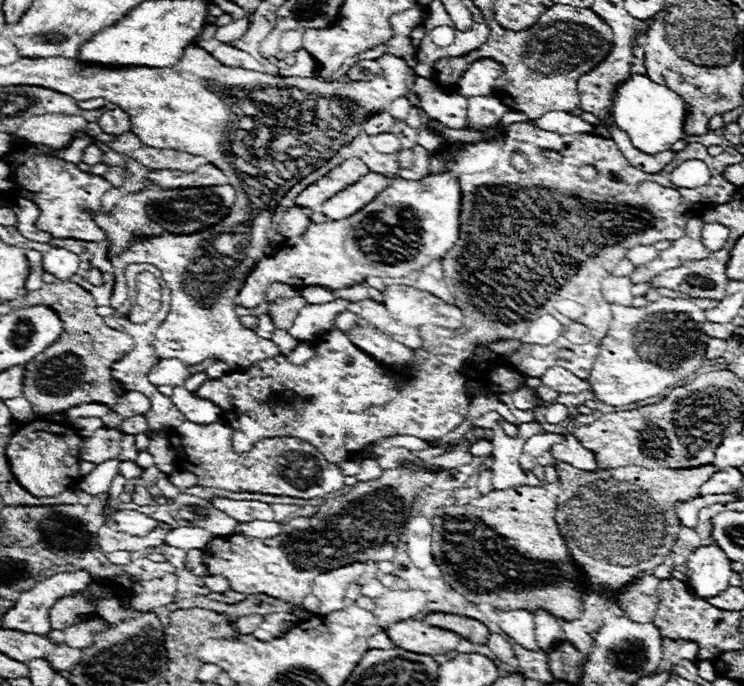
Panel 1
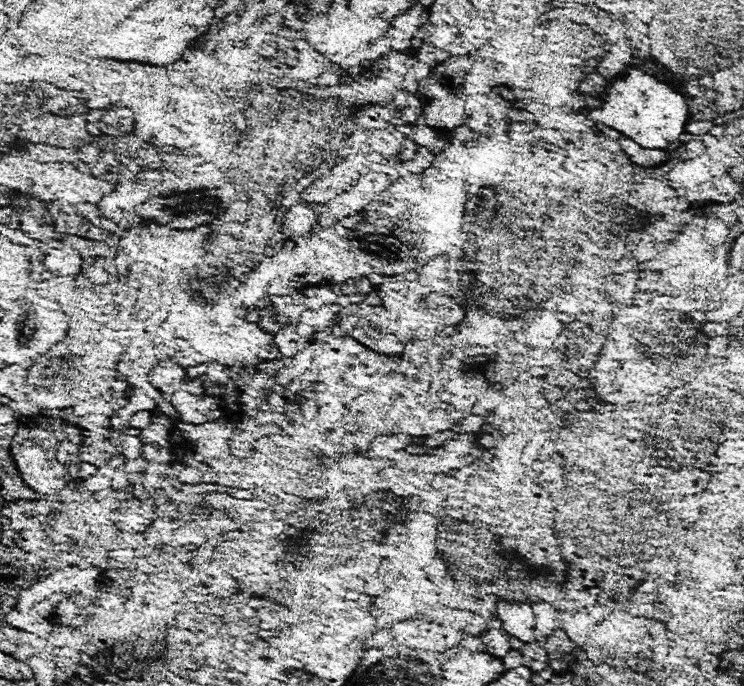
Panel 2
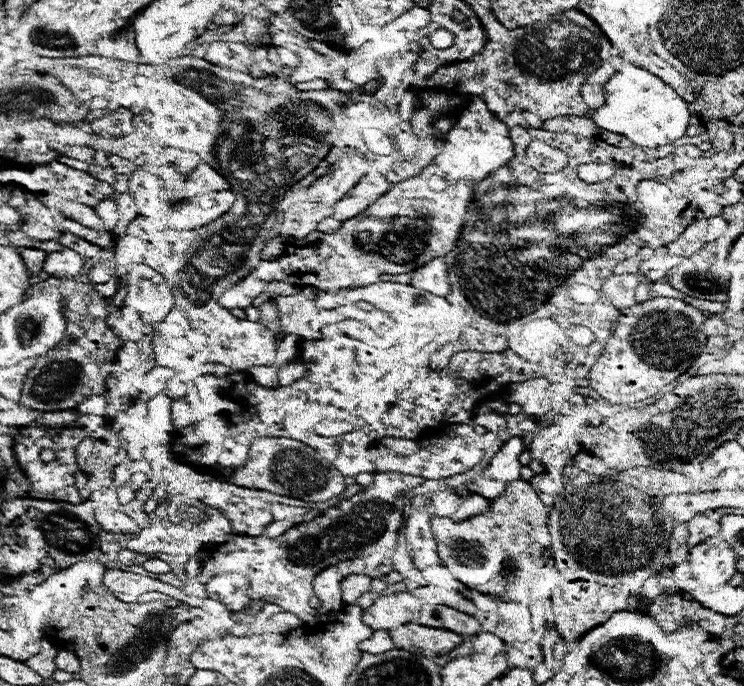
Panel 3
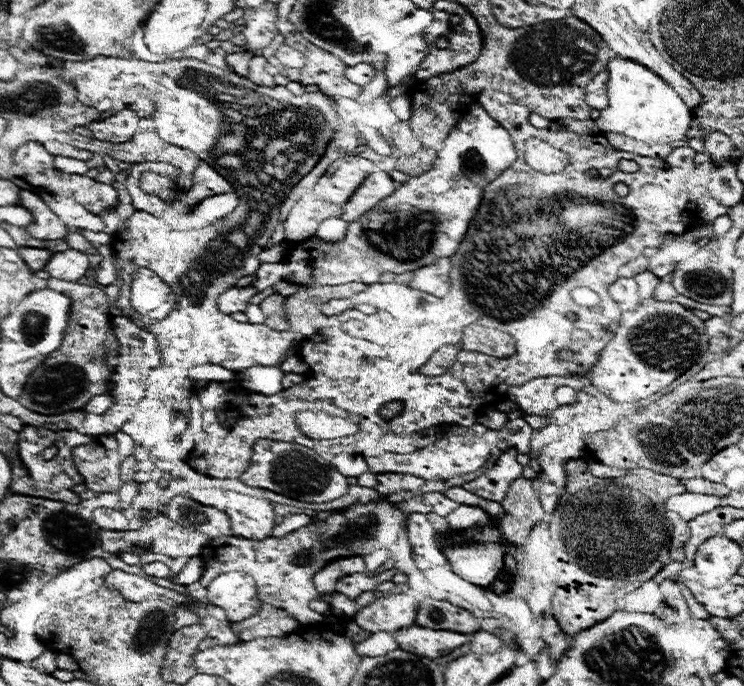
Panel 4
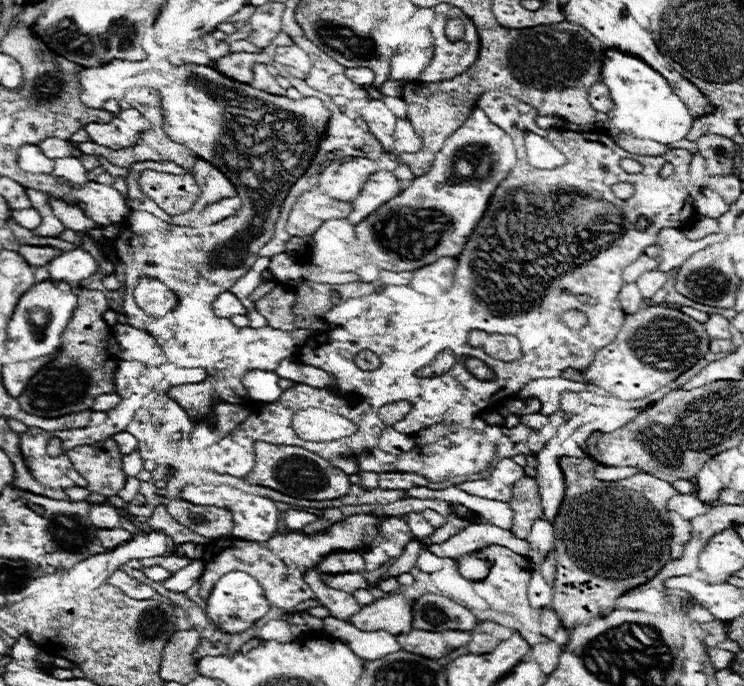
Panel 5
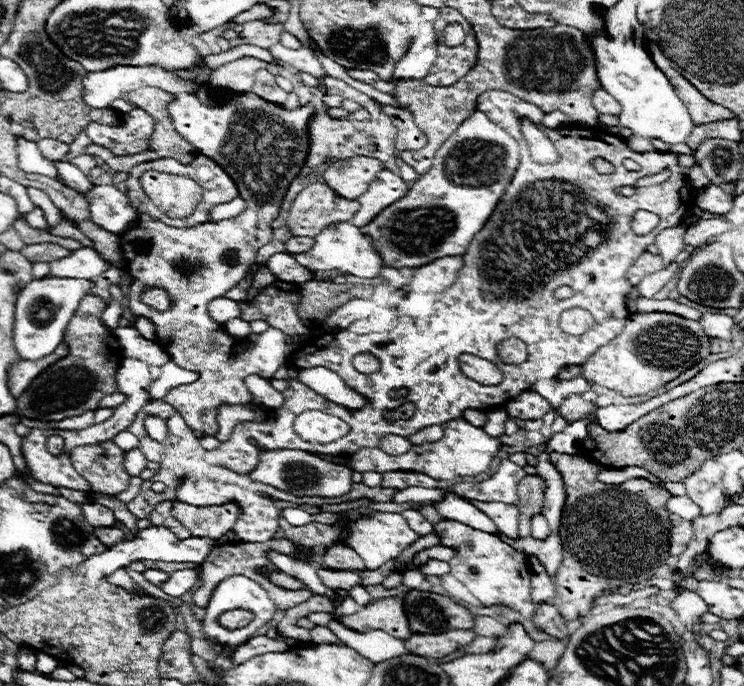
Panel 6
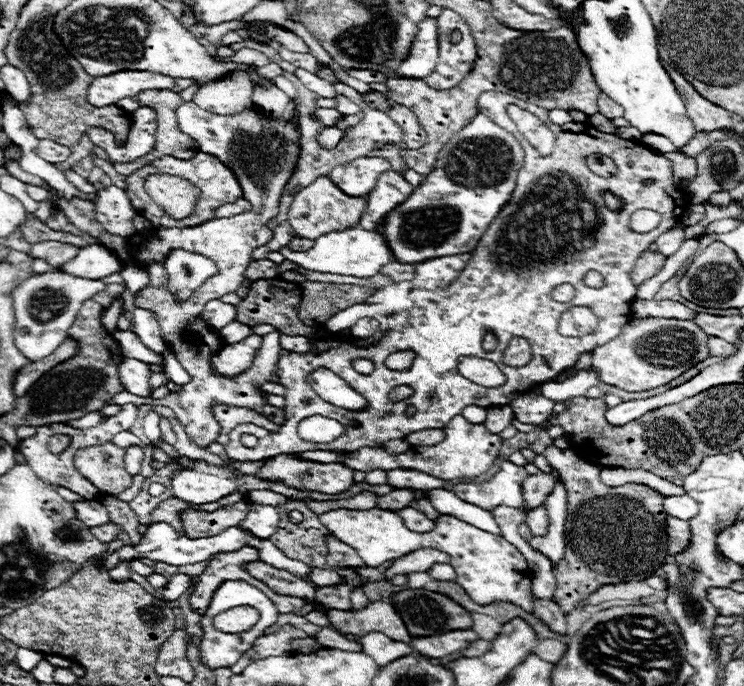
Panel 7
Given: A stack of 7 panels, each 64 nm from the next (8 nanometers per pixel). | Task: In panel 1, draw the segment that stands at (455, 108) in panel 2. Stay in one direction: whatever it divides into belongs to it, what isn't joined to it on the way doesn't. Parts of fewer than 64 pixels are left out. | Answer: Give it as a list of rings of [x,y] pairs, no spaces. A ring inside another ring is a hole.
[[[416,78],[414,90],[420,98],[420,108],[430,120],[436,120],[448,128],[466,128],[468,116],[464,108],[464,98],[460,94],[442,92],[434,82]]]

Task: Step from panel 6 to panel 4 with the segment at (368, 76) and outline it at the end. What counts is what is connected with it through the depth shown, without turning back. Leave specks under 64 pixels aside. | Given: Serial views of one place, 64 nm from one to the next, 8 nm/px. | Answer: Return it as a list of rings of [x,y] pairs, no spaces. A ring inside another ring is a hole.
[[[358,64],[358,66],[348,66],[346,68],[346,78],[358,86],[368,84],[376,76],[376,70],[370,64]]]

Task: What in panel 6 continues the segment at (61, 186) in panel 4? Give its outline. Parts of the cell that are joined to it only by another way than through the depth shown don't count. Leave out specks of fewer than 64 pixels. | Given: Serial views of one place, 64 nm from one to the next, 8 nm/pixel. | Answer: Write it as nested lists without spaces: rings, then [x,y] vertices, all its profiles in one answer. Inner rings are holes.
[[[94,186],[84,198],[90,202],[92,222],[112,234],[124,234],[136,222],[138,214],[116,186]]]

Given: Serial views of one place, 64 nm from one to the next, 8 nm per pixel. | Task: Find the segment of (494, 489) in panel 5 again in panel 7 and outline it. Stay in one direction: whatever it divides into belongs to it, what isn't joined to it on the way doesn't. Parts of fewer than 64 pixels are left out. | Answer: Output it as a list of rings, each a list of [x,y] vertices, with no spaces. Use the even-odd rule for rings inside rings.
[[[508,460],[502,462],[500,472],[482,484],[456,484],[452,486],[452,492],[464,500],[470,502],[482,510],[492,512],[496,506],[510,506],[510,508],[522,508],[524,496],[522,496],[522,482],[528,478],[528,472],[524,466],[516,466]]]

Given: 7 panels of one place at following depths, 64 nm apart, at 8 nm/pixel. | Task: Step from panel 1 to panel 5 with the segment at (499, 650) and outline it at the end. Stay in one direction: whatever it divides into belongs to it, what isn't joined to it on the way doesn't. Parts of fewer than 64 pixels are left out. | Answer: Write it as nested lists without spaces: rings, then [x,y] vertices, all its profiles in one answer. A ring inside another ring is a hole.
[[[474,634],[470,644],[468,644],[468,650],[478,654],[478,652],[492,652],[496,646],[498,646],[498,638],[490,636],[490,634]]]

